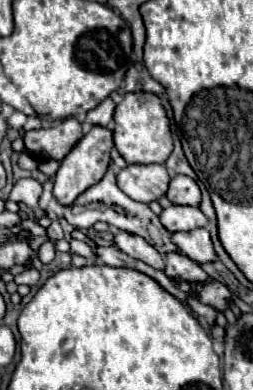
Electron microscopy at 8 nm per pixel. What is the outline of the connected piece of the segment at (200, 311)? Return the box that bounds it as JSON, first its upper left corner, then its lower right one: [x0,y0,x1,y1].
[187,299,215,329]

